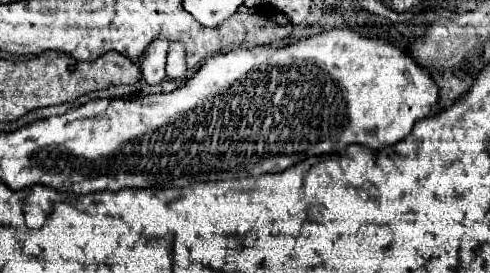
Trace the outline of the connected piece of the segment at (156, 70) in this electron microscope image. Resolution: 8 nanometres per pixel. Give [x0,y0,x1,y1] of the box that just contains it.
[139,38,167,84]

